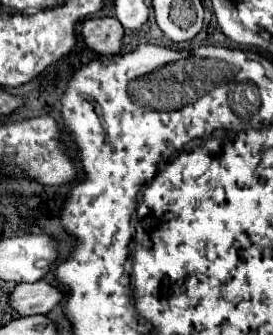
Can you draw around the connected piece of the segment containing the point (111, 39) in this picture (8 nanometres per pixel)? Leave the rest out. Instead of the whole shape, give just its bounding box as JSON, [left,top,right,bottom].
[81,17,123,55]

